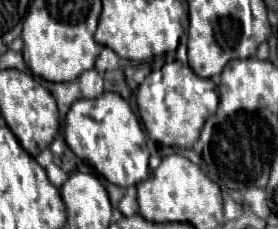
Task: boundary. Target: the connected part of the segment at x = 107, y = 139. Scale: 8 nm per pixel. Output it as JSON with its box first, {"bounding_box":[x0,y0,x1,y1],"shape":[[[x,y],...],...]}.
{"bounding_box":[64,91,150,187],"shape":[[[106,91],[96,99],[74,101],[66,115],[64,139],[82,161],[90,163],[114,185],[130,187],[150,175],[144,131],[140,129],[140,121],[130,105],[118,93]]]}

